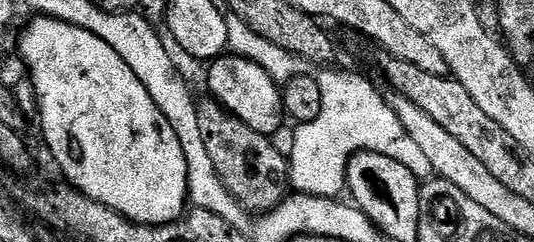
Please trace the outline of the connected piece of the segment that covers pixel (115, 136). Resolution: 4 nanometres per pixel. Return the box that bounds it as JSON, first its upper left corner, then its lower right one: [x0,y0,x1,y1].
[17,16,190,226]

